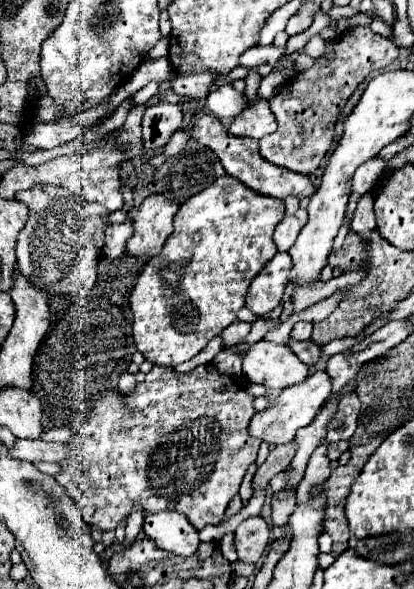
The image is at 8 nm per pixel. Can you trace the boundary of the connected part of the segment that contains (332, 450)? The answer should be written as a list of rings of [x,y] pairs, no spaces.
[[[337,441],[337,443],[329,443],[327,445],[327,459],[329,461],[337,461],[341,457],[343,451],[349,449],[349,441]]]

